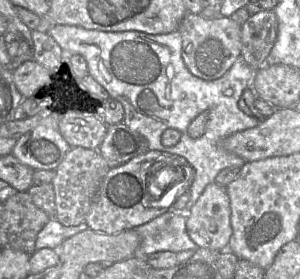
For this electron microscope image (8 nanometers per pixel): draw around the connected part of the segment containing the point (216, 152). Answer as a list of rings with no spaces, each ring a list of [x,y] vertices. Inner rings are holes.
[[[54,25],[47,31],[47,33],[60,46],[60,48],[62,50],[63,65],[68,64],[67,62],[68,62],[69,58],[74,54],[81,55],[85,59],[85,61],[87,63],[89,74],[99,84],[101,84],[104,87],[104,89],[109,93],[111,98],[116,99],[117,101],[119,101],[122,104],[123,109],[124,109],[124,118],[123,118],[122,122],[125,123],[125,125],[127,125],[131,130],[140,133],[147,140],[150,150],[159,150],[161,152],[168,152],[171,154],[179,155],[179,156],[185,158],[188,161],[188,163],[192,166],[192,168],[194,169],[194,179],[192,181],[192,184],[184,192],[184,193],[187,193],[190,189],[190,200],[188,201],[188,203],[186,205],[185,213],[168,211],[168,212],[154,218],[153,220],[136,227],[134,230],[140,236],[141,241],[140,241],[140,245],[139,245],[135,255],[141,255],[141,256],[147,258],[150,254],[159,252],[159,251],[172,251],[175,253],[181,252],[181,251],[196,251],[199,247],[196,245],[196,243],[194,243],[191,240],[190,236],[188,235],[187,229],[186,229],[187,214],[188,214],[190,208],[194,205],[194,203],[200,197],[200,195],[202,194],[202,192],[204,191],[206,186],[212,182],[215,182],[215,178],[221,170],[228,168],[228,167],[234,167],[234,168],[240,169],[247,162],[244,159],[242,159],[241,157],[225,150],[221,146],[221,141],[225,137],[227,137],[233,133],[256,127],[260,123],[256,118],[250,117],[250,116],[246,115],[245,113],[243,113],[243,111],[240,110],[240,108],[238,107],[239,99],[241,98],[244,90],[248,87],[252,87],[251,83],[252,83],[252,79],[253,79],[255,71],[240,56],[237,58],[237,60],[234,62],[234,64],[231,66],[231,68],[222,77],[220,77],[216,80],[208,81],[208,80],[203,80],[199,77],[196,77],[188,70],[188,68],[186,67],[186,65],[183,61],[182,54],[181,54],[182,35],[178,30],[175,30],[173,32],[166,33],[166,34],[148,34],[148,33],[141,32],[141,31],[105,32],[105,31],[99,31],[99,30],[89,30],[89,29],[85,29],[85,28],[82,28],[79,26],[73,26],[73,25]],[[203,112],[208,112],[208,115],[209,115],[205,132],[199,138],[192,138],[188,135],[188,132],[187,132],[188,126],[192,122],[193,119],[195,119],[199,114],[201,114]]]

